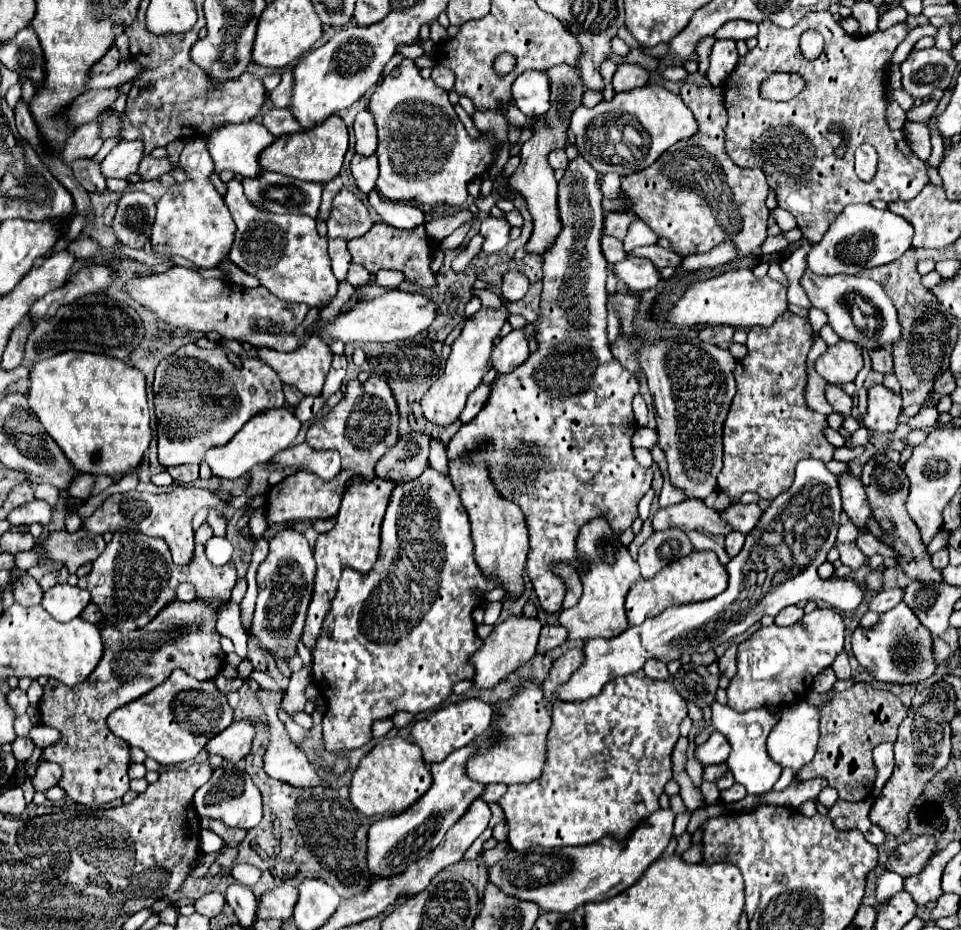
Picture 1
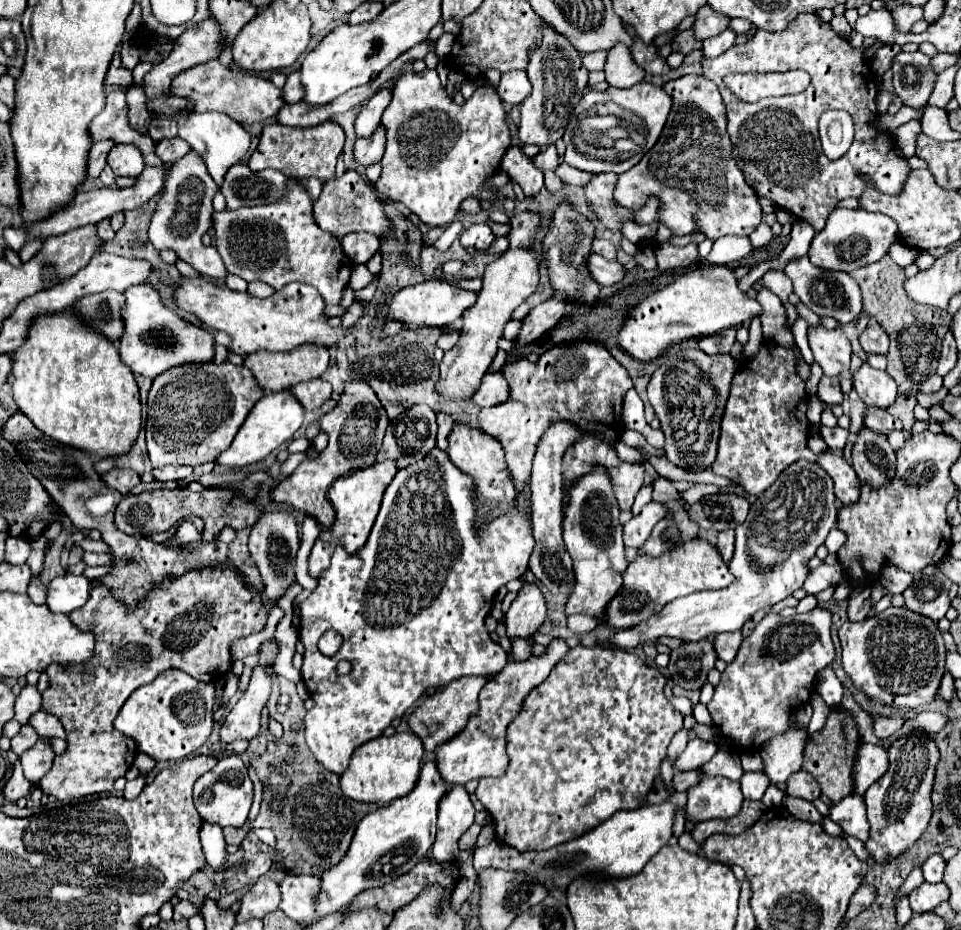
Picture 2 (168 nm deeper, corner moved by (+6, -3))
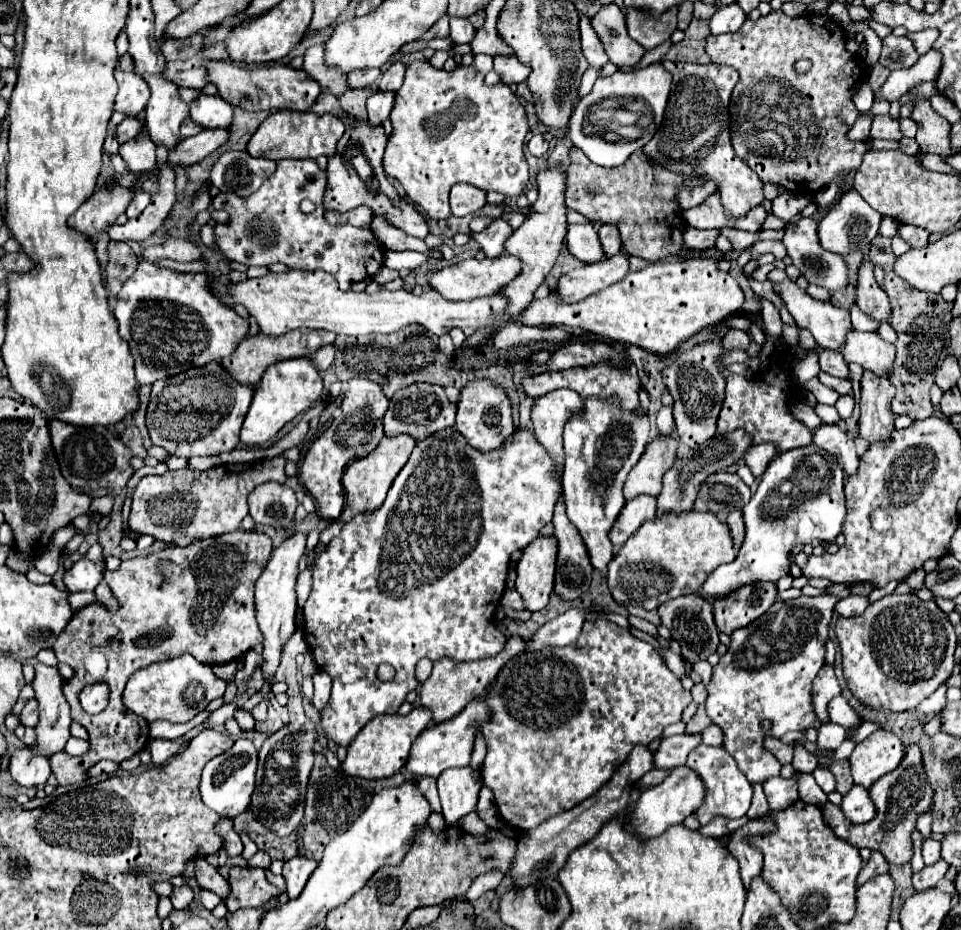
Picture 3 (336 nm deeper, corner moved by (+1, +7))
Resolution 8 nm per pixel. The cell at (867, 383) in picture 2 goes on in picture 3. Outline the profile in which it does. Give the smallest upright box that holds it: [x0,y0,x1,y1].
[843,328,895,376]

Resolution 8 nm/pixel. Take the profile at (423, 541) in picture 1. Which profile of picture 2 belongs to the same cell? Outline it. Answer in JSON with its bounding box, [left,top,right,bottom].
[300,448,534,774]

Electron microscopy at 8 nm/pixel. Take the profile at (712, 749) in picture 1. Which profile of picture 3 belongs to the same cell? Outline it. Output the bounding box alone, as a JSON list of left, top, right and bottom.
[655,734,701,770]

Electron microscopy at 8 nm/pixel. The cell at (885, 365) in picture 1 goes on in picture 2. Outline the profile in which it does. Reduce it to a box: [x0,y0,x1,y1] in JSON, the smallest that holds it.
[860,324,888,354]

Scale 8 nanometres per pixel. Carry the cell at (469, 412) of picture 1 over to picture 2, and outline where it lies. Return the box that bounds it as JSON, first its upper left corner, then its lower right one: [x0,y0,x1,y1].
[472,374,508,408]

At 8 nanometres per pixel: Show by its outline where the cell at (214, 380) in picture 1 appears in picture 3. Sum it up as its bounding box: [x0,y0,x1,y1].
[145,362,253,458]

